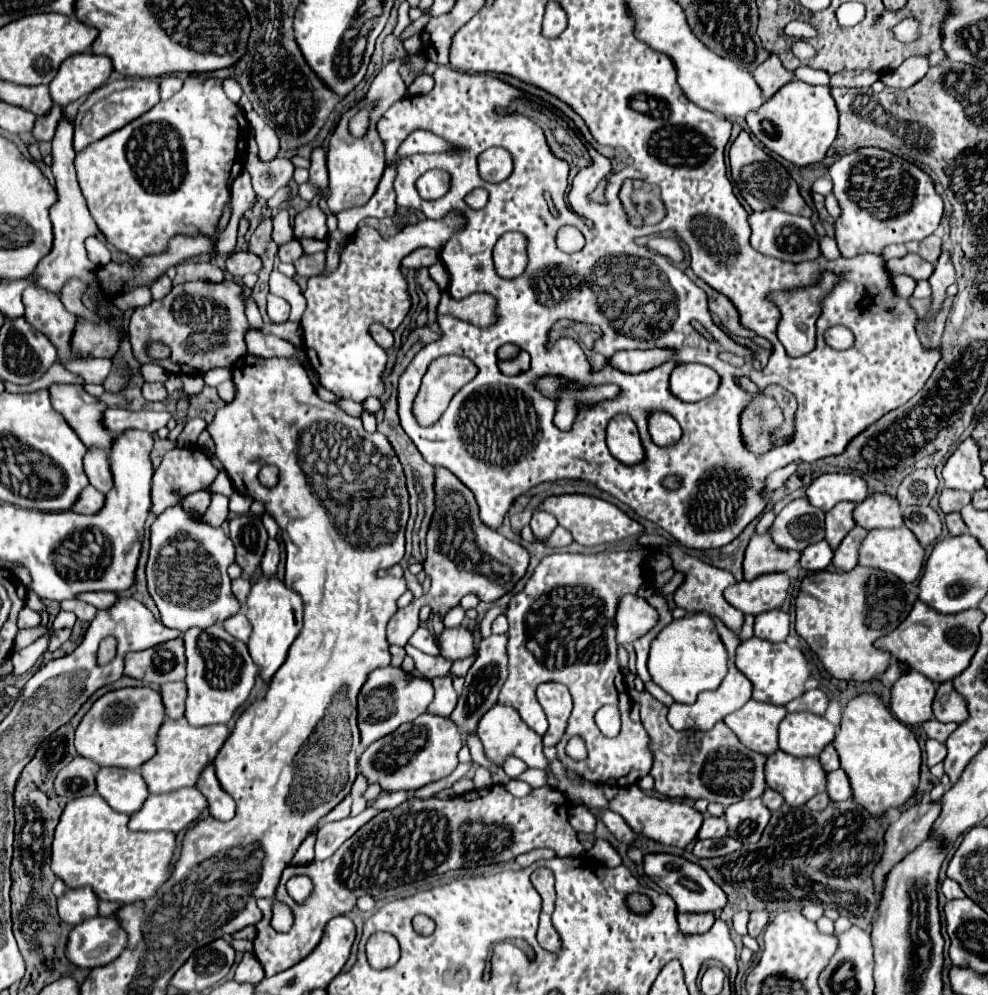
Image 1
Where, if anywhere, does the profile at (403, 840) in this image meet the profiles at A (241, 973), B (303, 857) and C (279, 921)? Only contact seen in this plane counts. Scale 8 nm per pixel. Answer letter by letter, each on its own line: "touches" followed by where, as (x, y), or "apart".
A: touches (260, 962)
B: touches (301, 865)
C: touches (271, 916)

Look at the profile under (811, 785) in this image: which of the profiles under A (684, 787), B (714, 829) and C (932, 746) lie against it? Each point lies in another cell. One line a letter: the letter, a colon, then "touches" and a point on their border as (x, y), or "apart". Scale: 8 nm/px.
A: touches (764, 773)
B: apart
C: apart

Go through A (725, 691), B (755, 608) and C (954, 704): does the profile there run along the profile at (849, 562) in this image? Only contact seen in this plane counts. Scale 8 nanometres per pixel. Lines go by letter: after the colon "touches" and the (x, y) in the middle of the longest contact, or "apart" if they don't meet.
A: apart
B: apart
C: apart

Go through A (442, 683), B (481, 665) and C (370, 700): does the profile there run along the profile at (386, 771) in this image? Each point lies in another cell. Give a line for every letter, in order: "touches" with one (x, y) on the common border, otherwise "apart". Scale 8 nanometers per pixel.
A: touches (438, 714)
B: touches (457, 727)
C: touches (394, 730)

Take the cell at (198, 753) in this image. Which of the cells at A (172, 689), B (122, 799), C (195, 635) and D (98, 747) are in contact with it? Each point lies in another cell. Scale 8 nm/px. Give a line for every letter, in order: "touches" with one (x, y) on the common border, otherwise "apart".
A: touches (175, 718)
B: touches (144, 782)
C: touches (201, 726)
D: touches (154, 746)

